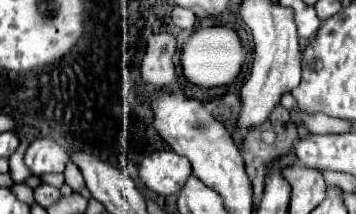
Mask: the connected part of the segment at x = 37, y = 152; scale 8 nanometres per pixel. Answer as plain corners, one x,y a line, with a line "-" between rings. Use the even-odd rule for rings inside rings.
52,139
32,141
24,155
24,163
32,175
64,173
64,167
68,161
70,161
68,153

